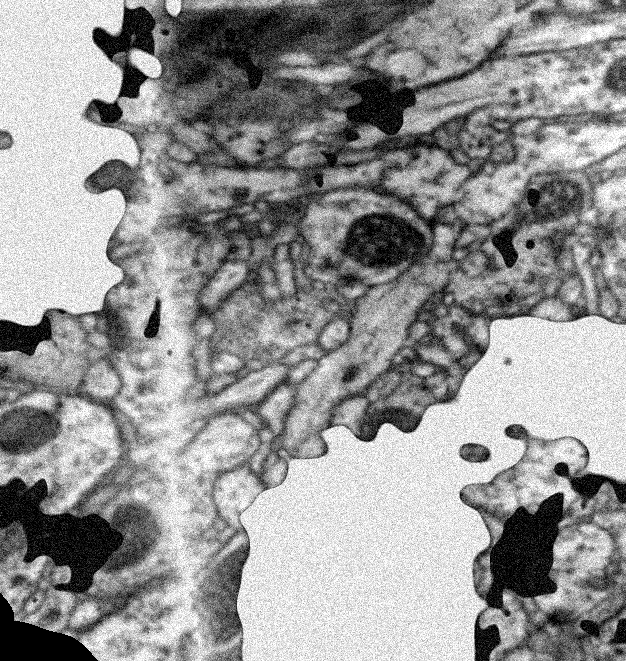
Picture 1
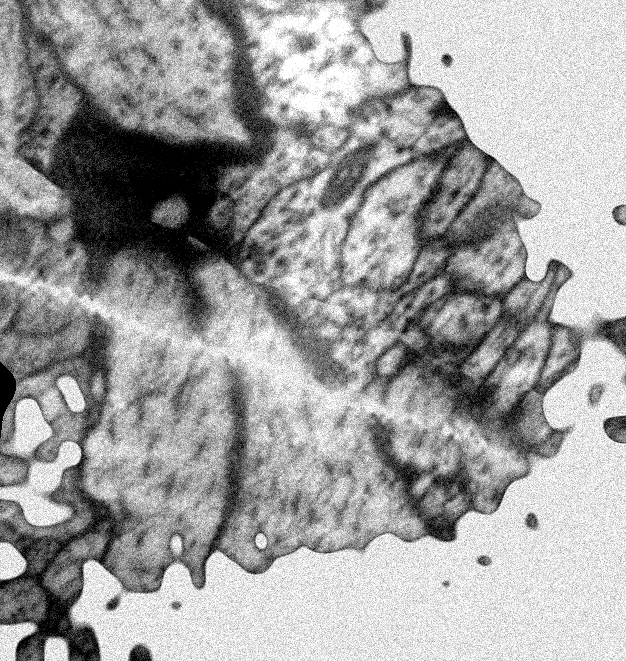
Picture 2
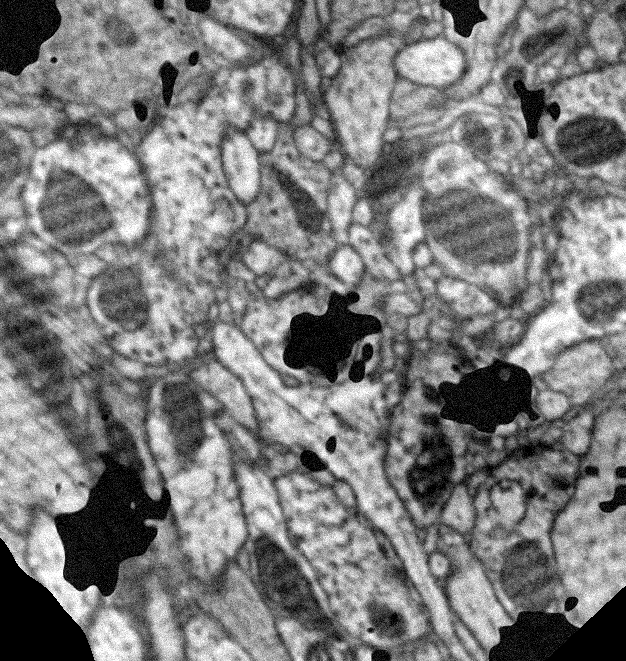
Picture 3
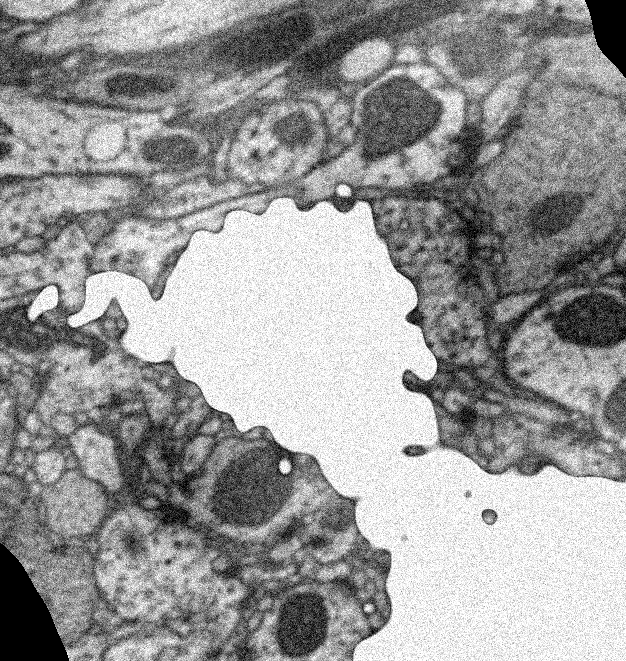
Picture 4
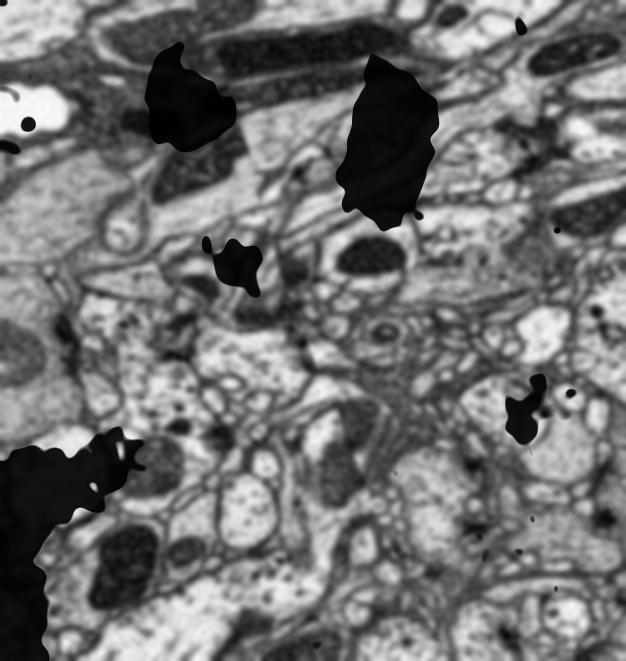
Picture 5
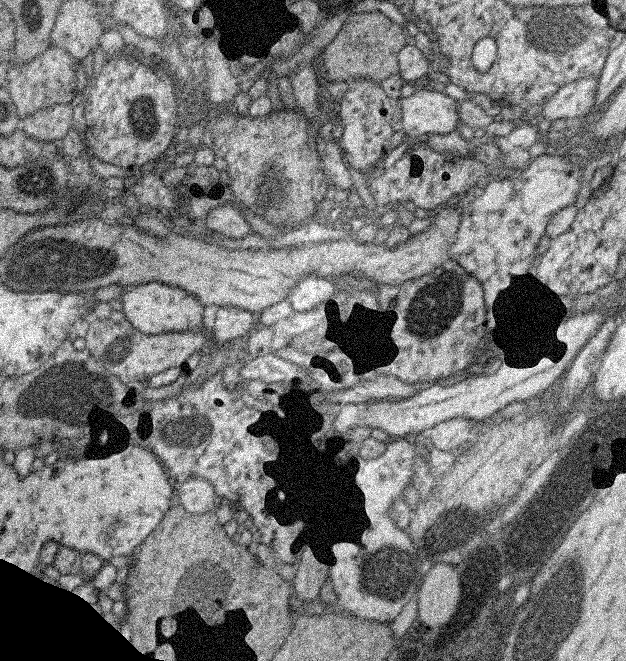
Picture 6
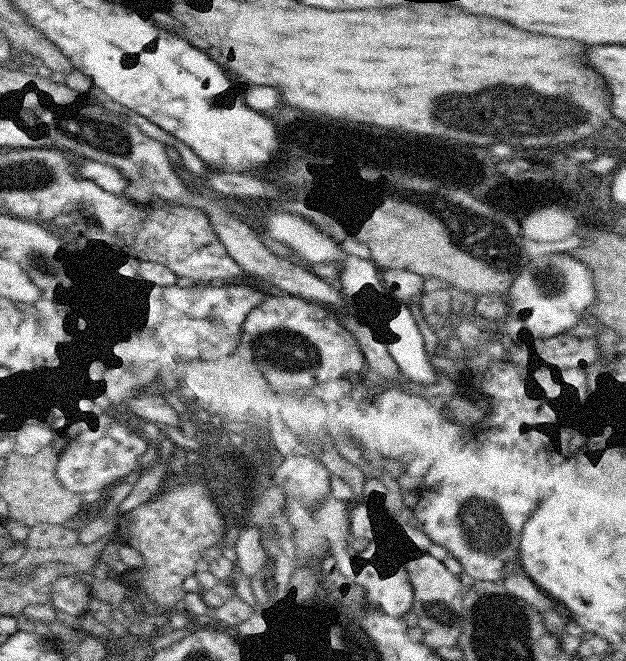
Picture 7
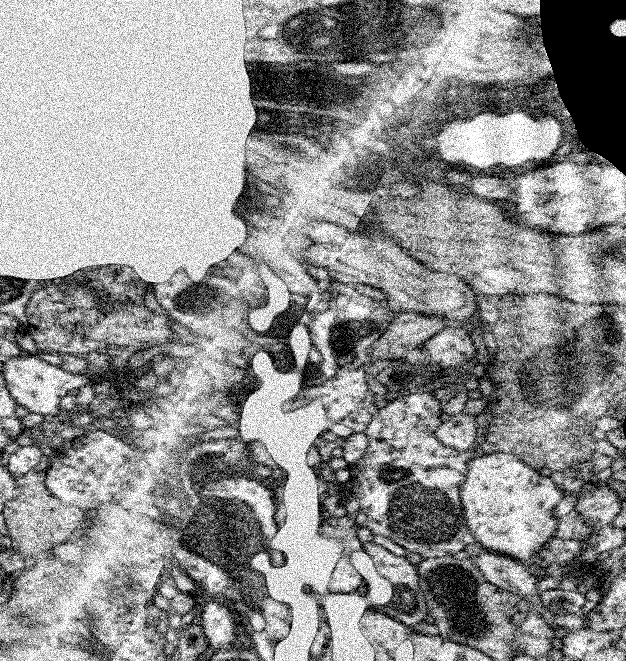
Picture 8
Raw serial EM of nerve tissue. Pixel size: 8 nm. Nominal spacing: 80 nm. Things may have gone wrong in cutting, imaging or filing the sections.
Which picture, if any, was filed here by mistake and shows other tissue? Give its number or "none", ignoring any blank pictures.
2

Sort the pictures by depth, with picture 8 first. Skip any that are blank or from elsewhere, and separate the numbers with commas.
8, 5, 7, 6, 1, 4, 3

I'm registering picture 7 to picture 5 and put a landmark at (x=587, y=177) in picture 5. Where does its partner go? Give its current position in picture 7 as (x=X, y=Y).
(x=50, y=227)

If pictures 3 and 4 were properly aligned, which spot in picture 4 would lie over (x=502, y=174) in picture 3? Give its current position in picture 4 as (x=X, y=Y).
(x=295, y=531)

